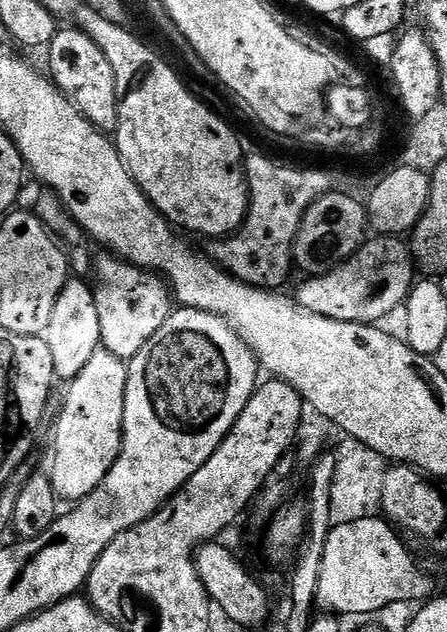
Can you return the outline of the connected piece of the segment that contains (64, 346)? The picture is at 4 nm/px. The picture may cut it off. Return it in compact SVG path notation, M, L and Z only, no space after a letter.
M77 277L66 281L44 336L51 348L55 376L59 380L74 380L101 346L100 317L97 314L93 288L89 284L86 285Z

